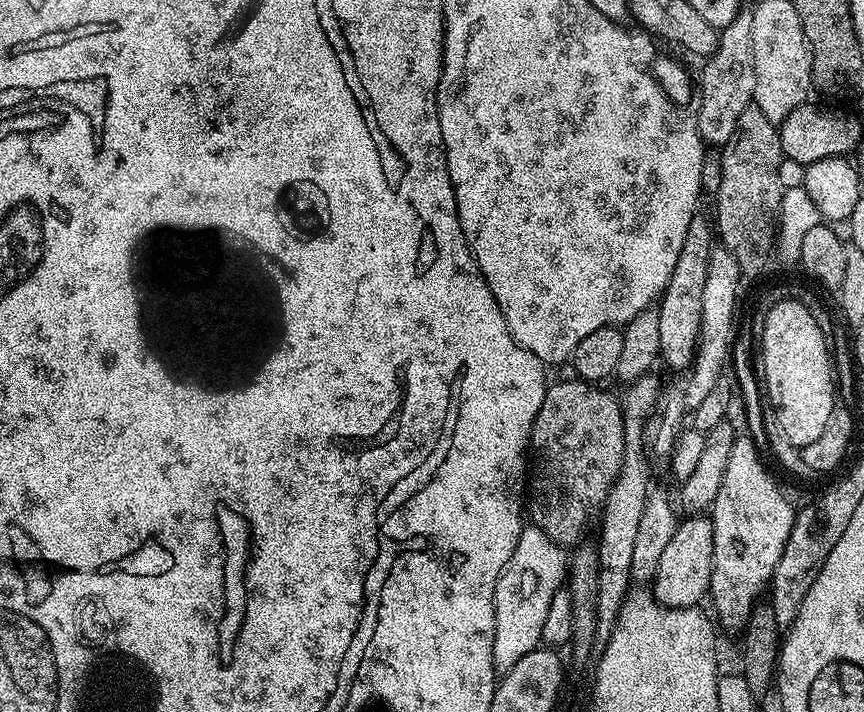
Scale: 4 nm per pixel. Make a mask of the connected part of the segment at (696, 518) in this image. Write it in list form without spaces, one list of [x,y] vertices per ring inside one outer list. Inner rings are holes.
[[[689,515],[677,523],[674,538],[666,546],[662,559],[658,561],[656,576],[650,581],[651,595],[665,608],[694,608],[700,599],[709,595],[708,583],[712,573],[714,554],[714,530],[707,515]]]

